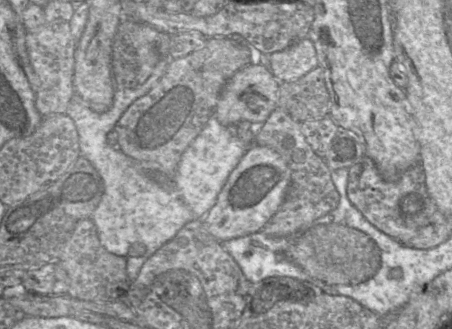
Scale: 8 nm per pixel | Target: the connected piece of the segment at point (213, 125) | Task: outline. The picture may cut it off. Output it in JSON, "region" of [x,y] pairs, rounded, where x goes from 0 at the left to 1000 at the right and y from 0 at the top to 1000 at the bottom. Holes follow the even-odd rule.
{"region":[[[354,182],[332,234],[299,271],[265,271],[252,258],[250,313],[235,340],[206,337],[170,286],[164,286],[146,334],[146,350],[162,365],[170,392],[177,474],[206,502],[230,553],[226,602],[204,647],[201,669],[210,681],[223,745],[239,766],[279,787],[285,857],[301,848],[323,790],[383,726],[412,678],[449,669],[476,623],[509,526],[551,450],[511,404],[507,386],[489,380],[469,350],[405,462],[381,541],[381,568],[365,574],[303,489],[279,474],[265,453],[239,441],[237,407],[252,395],[279,331],[345,258],[363,228],[374,182]],[[305,736],[323,748],[323,766],[316,778],[292,781],[283,760],[294,739]]]}

